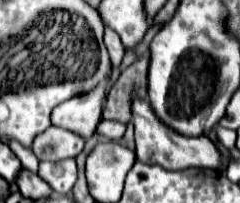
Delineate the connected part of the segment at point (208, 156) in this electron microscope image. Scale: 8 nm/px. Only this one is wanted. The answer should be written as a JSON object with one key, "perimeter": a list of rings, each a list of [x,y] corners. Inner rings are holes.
{"perimeter":[[[133,95],[131,101],[131,111],[133,111],[133,125],[135,125],[135,143],[137,143],[137,159],[143,163],[153,163],[161,165],[165,169],[177,171],[177,169],[189,169],[189,167],[201,167],[201,169],[219,169],[219,151],[211,143],[209,137],[185,137],[165,125],[155,111],[151,109],[149,101],[141,99],[139,95]]]}

